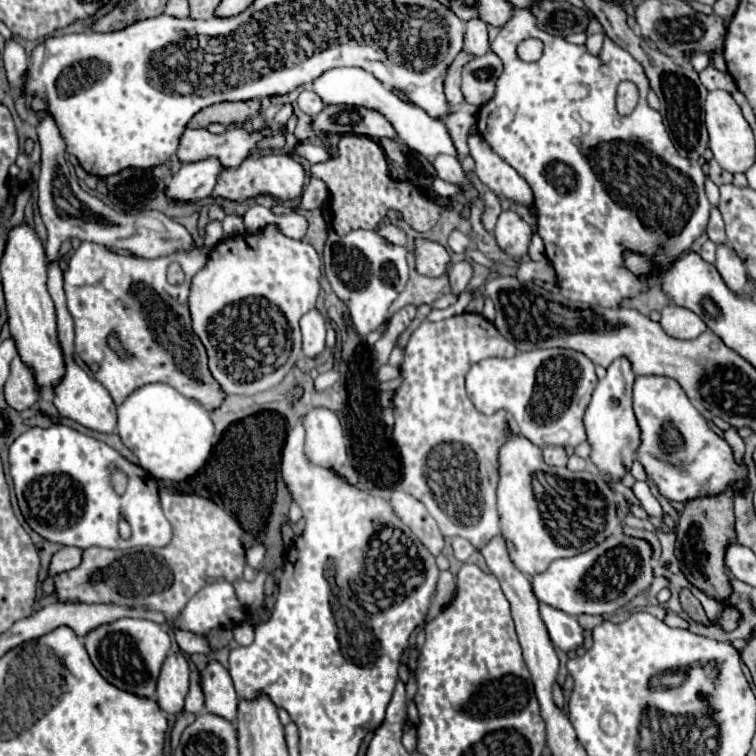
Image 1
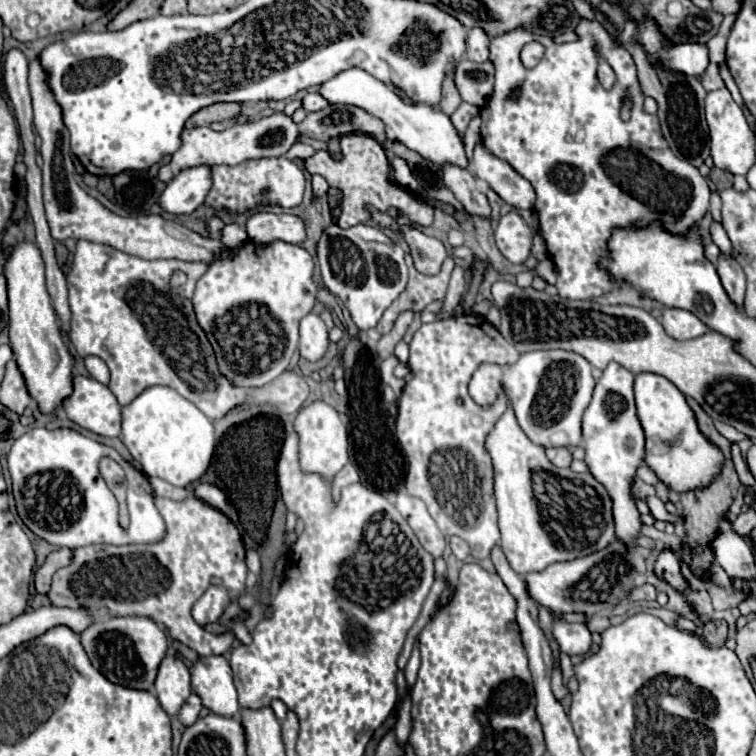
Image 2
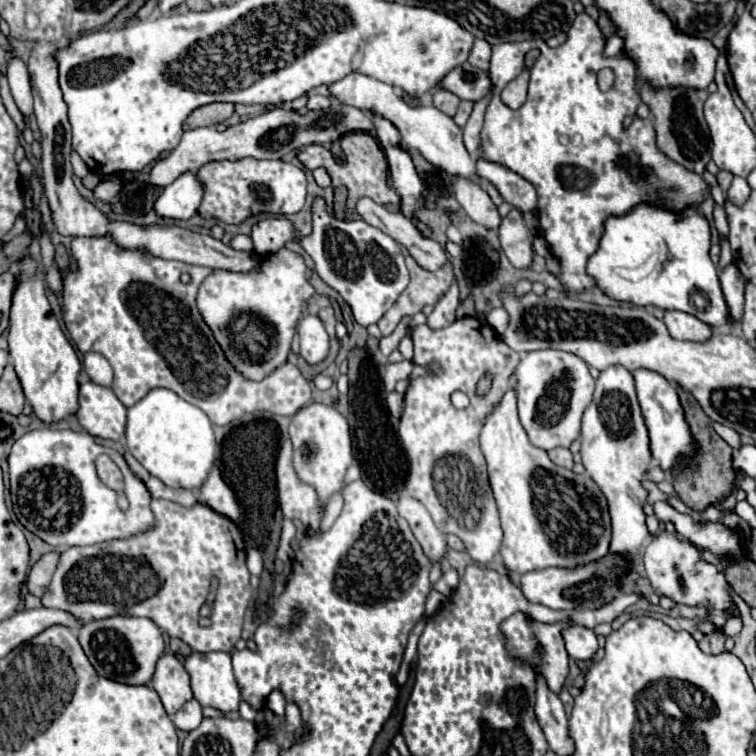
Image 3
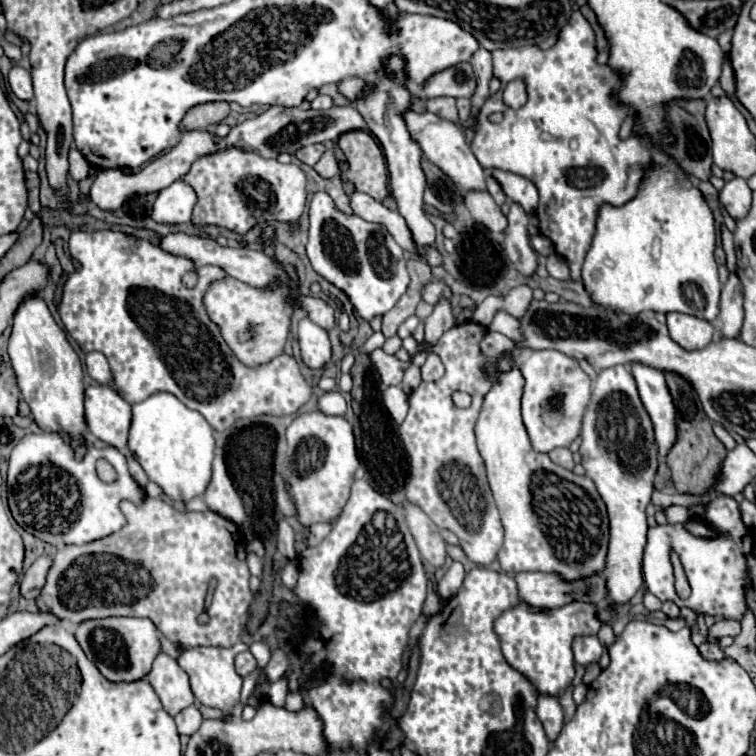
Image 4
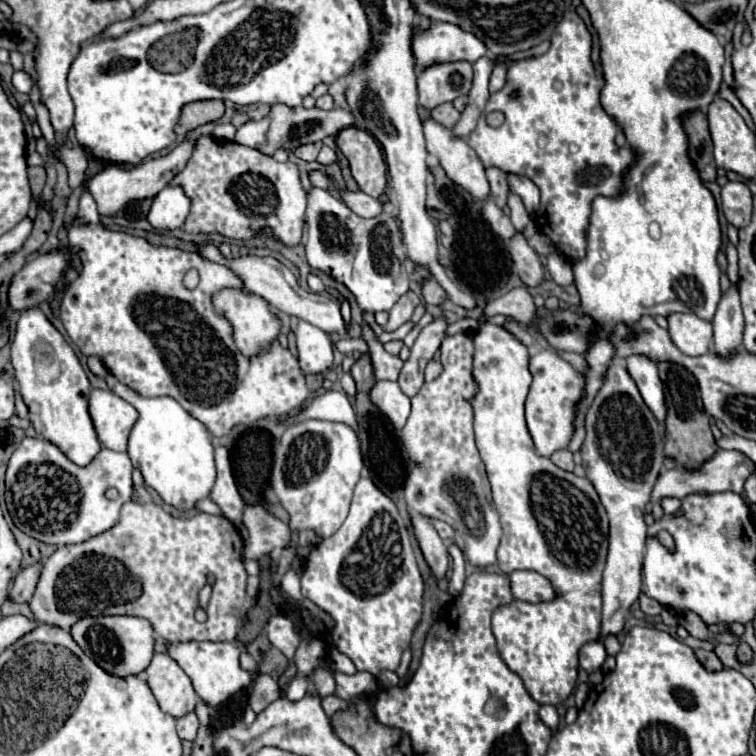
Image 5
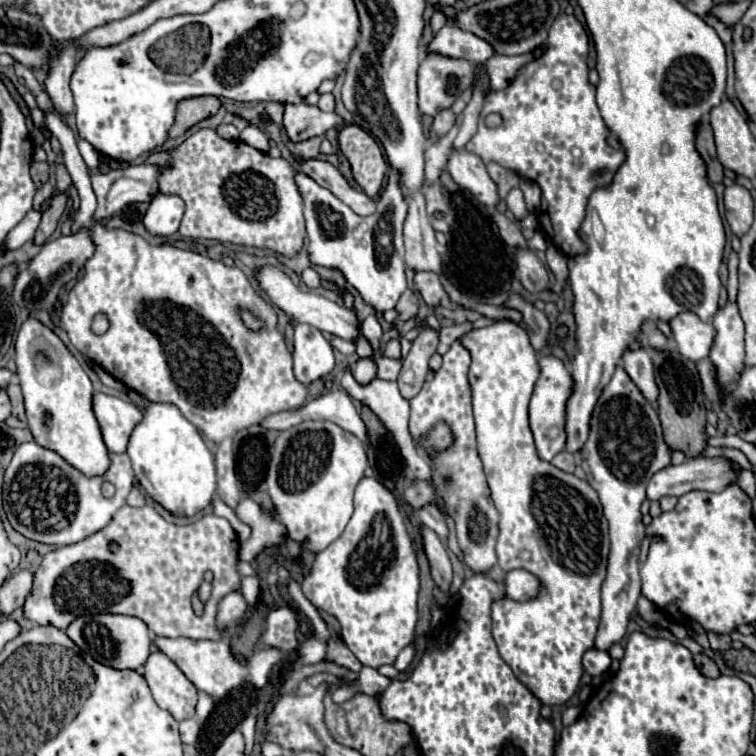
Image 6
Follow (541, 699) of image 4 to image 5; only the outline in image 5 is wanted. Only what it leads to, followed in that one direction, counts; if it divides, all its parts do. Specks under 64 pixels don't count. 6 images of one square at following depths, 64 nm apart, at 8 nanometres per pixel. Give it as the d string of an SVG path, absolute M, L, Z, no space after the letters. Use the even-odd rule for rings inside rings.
M542 704L540 706L540 718L542 718L542 722L552 730L552 732L556 732L556 728L558 728L558 722L560 722L560 716L558 716L558 710L556 710L556 706L552 706L552 704Z

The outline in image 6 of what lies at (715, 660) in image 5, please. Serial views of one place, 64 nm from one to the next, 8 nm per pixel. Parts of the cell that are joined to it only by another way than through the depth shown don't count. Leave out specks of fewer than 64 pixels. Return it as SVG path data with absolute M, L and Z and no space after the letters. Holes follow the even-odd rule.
M696 654L696 656L694 656L694 662L696 662L696 666L702 670L702 674L706 674L706 676L710 676L710 678L716 678L716 676L720 674L716 662L714 662L710 656L706 656L706 654Z

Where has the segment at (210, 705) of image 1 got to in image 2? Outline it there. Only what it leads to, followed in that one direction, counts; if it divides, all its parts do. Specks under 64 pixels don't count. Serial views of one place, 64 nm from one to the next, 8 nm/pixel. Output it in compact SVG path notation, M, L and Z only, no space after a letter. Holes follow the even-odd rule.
M224 656L200 658L192 666L192 688L202 698L204 708L218 716L234 718L240 712L230 664Z

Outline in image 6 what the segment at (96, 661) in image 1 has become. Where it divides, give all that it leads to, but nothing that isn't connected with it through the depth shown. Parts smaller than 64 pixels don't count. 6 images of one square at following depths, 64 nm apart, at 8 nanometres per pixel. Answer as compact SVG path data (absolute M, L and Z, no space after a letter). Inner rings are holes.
M92 614L76 618L68 630L68 638L80 646L80 650L104 666L116 670L138 670L146 664L150 654L150 630L148 626L134 616L116 616L116 614Z

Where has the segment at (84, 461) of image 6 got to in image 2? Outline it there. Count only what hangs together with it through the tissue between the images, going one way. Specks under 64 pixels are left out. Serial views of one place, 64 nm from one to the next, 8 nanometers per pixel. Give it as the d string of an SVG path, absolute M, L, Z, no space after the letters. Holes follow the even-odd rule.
M18 240L4 266L4 276L8 282L8 304L10 304L10 346L18 368L26 378L30 396L38 402L44 414L50 414L54 408L60 408L62 398L72 390L72 366L74 358L70 356L50 294L44 282L44 260L40 248L30 240Z

